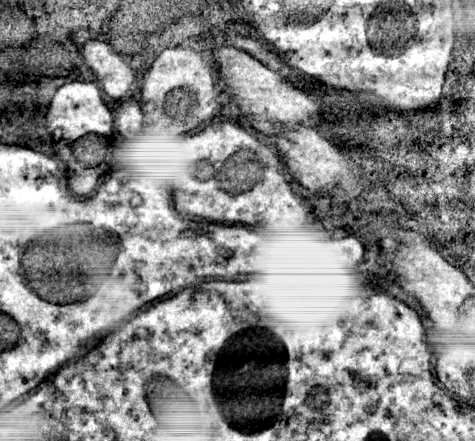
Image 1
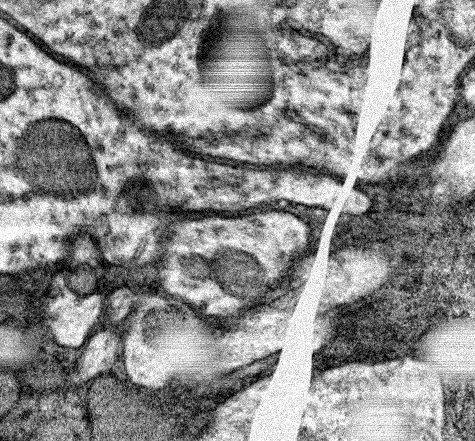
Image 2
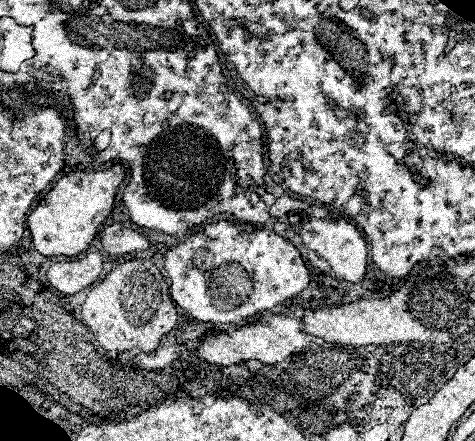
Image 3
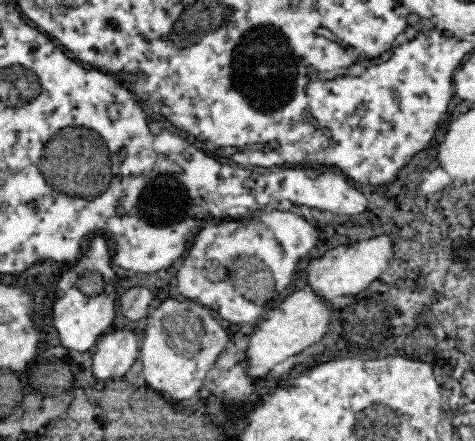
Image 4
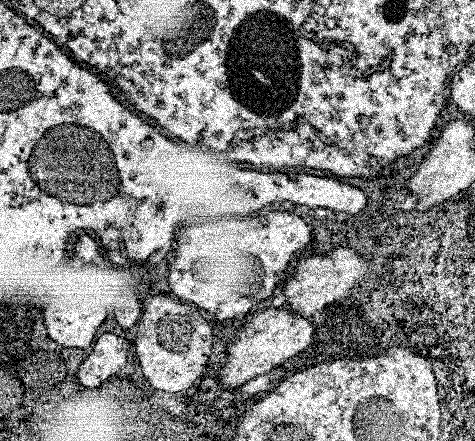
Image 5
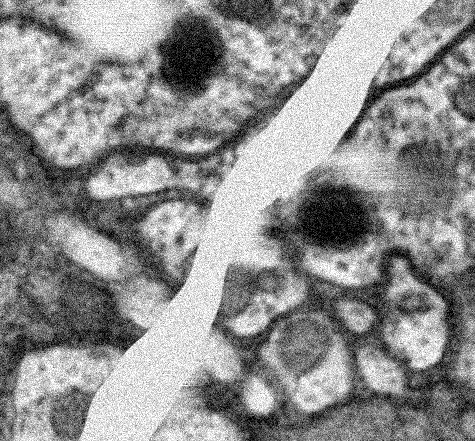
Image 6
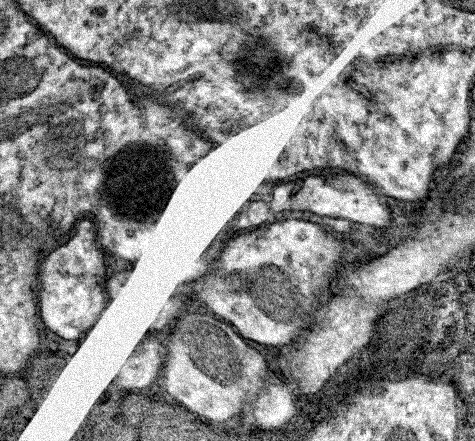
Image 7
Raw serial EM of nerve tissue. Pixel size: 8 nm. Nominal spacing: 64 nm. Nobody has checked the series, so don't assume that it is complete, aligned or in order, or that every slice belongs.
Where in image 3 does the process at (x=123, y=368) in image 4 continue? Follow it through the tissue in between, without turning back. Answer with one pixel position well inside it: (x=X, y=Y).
(x=68, y=278)

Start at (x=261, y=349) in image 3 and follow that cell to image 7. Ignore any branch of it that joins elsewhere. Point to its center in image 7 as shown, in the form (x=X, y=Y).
(x=347, y=326)

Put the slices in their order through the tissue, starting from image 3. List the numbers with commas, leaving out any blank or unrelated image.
3, 7, 6, 4, 2, 5, 1

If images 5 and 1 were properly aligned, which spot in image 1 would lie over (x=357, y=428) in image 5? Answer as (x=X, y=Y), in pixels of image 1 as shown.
(x=372, y=23)

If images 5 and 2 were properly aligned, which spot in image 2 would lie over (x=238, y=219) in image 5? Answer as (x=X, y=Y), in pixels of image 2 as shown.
(x=226, y=216)

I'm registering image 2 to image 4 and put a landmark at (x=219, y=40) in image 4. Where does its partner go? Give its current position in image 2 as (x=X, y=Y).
(x=191, y=33)

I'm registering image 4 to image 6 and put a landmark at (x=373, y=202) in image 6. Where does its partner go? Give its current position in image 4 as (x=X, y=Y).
(x=127, y=184)

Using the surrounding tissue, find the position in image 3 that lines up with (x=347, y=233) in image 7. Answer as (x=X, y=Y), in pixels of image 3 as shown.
(x=318, y=273)

